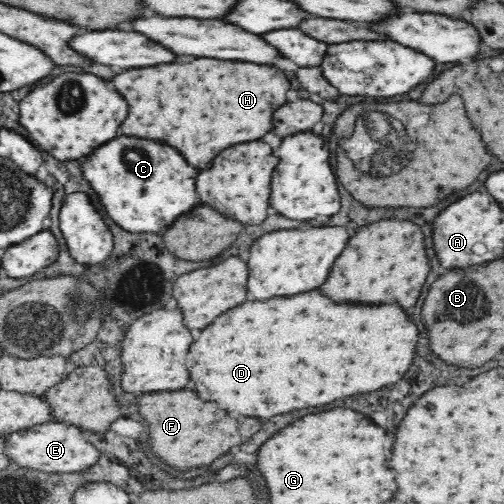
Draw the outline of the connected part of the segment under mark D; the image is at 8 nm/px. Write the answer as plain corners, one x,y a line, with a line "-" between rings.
312,290
312,292
298,294
298,296
276,298
276,300
268,300
268,302
246,302
238,308
232,308
230,312
220,314
210,326
204,328
204,332
198,332
196,336
198,336
198,340
192,348
192,356
188,356
188,366
190,366
192,380
196,380
198,398
204,400
204,402
216,402
232,418
240,418
240,416
272,418
276,414
286,414
286,412
292,412
292,410
322,406
322,404
334,402
338,398
348,398
356,392
368,392
368,390
376,390
376,388
382,388
386,384
398,382
402,378
402,374
408,370
410,362
412,362
418,330
406,318
406,314
400,308
396,308
394,304
392,306
370,308
370,310
358,310
358,308
348,308
348,304
332,304
332,300
328,300
326,296
320,296
318,290

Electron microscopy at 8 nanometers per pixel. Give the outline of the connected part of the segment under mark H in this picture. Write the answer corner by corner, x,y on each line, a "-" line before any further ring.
196,58
194,62
186,64
158,64
152,68
126,70
112,78
112,86
128,104
128,116
120,124
122,136
156,140
160,144
172,146
184,156
190,166
206,168
210,160
224,148
244,140
258,140
270,130
270,116
278,106
286,102
290,82
280,70
272,66

